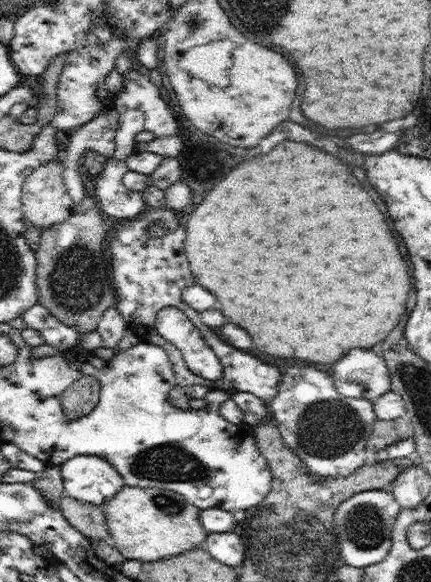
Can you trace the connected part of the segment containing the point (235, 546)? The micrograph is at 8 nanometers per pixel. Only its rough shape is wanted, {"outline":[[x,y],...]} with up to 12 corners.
{"outline":[[237,530],[209,532],[200,547],[215,561],[241,566]]}

